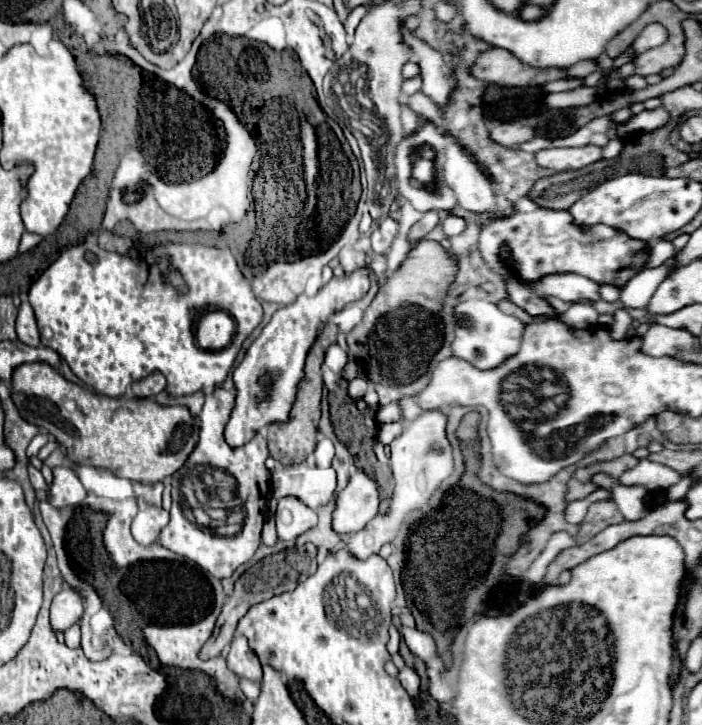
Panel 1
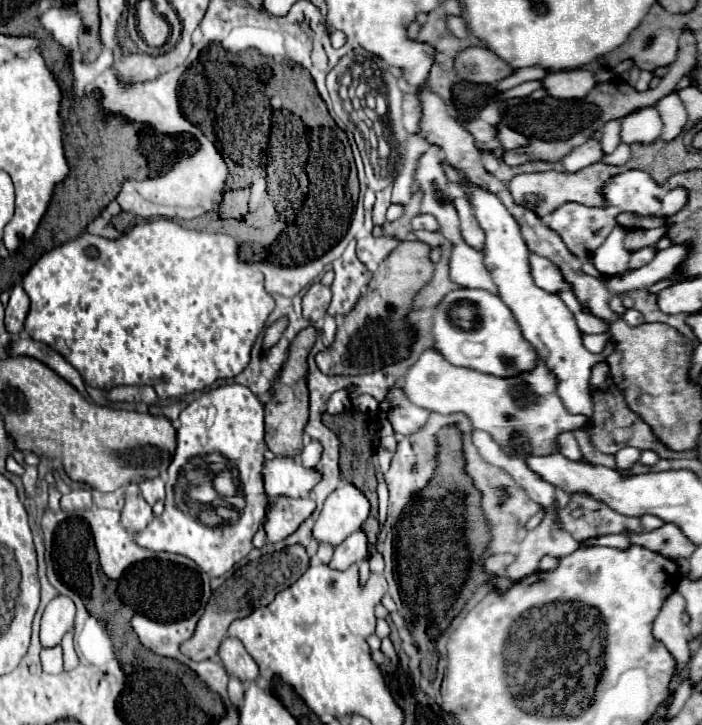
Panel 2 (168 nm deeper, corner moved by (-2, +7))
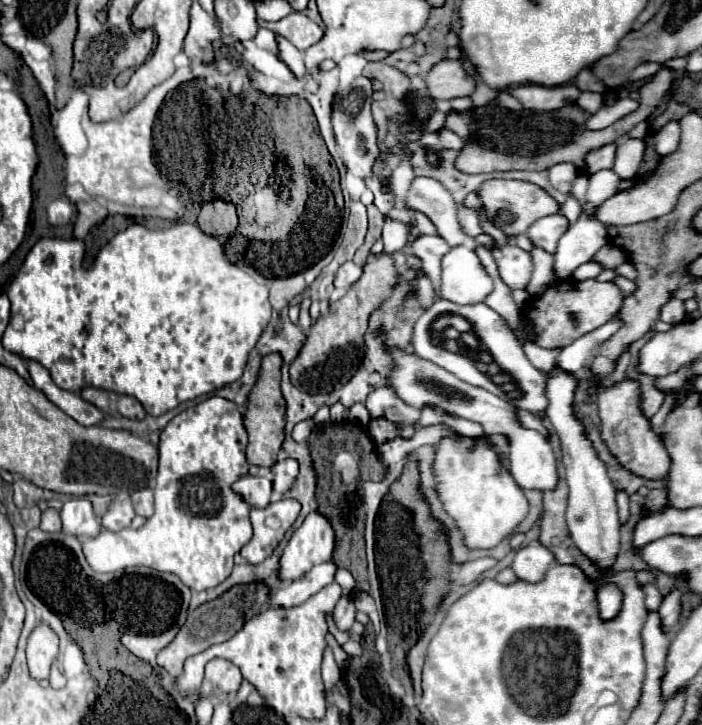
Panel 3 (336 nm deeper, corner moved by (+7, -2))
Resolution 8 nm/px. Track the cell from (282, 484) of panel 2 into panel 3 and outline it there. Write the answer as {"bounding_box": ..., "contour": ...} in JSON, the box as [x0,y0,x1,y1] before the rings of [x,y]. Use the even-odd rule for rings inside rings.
{"bounding_box":[231,476,271,508],"contour":[[[241,476],[235,484],[231,484],[235,494],[239,494],[251,508],[263,508],[271,500],[271,480],[261,476]]]}

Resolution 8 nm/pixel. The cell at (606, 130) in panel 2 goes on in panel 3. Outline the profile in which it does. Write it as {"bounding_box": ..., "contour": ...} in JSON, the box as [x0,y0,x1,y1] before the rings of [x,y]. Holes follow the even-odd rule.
{"bounding_box":[569,176,589,200],"contour":[[[579,176],[579,178],[573,182],[569,196],[577,198],[577,200],[583,200],[583,198],[585,198],[585,192],[587,192],[587,184],[589,184],[589,178],[587,178],[587,176]]]}

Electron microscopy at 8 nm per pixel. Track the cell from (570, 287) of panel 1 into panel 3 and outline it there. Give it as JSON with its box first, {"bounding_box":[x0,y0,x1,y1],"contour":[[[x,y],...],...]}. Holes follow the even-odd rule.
{"bounding_box":[491,244,533,308],"contour":[[[501,244],[495,246],[495,250],[491,250],[495,262],[497,262],[497,270],[501,280],[511,288],[513,300],[519,308],[525,308],[531,300],[529,292],[527,292],[527,284],[533,272],[533,260],[531,254],[521,250],[515,244]]]}

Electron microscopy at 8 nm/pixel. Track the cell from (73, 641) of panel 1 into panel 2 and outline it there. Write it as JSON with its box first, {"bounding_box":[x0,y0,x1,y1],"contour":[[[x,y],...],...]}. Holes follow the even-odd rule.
{"bounding_box":[62,631,78,669],"contour":[[[68,631],[62,639],[62,649],[64,649],[64,669],[72,669],[78,665],[78,655],[74,651],[74,643],[72,643],[72,637],[74,633]]]}

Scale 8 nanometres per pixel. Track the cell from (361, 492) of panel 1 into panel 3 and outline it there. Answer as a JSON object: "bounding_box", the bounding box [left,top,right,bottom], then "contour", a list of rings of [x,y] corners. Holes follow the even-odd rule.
{"bounding_box":[277,512,335,580],"contour":[[[311,512],[289,538],[277,568],[277,578],[297,580],[319,562],[329,562],[335,546],[335,532],[327,518]]]}

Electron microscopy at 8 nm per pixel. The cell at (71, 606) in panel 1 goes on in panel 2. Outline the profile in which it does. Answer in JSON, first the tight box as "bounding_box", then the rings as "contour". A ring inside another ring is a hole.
{"bounding_box":[40,595,76,647],"contour":[[[66,595],[54,597],[42,615],[42,625],[40,625],[42,647],[58,645],[64,633],[72,629],[74,615],[76,615],[76,605],[70,597]]]}

